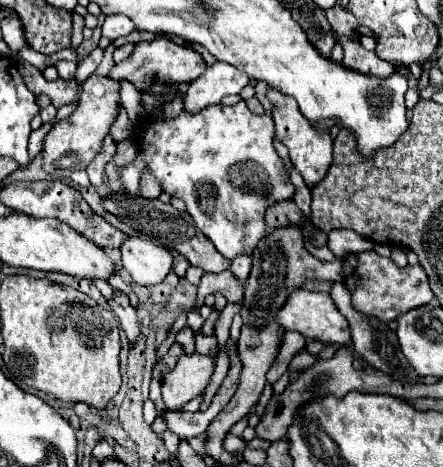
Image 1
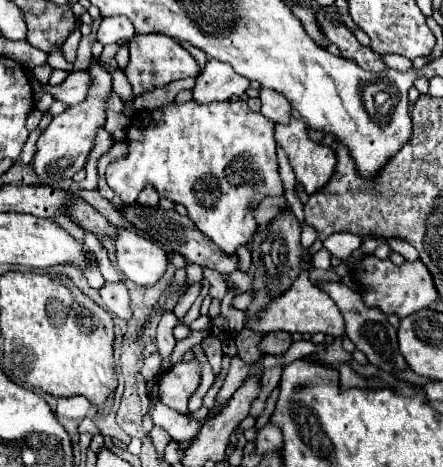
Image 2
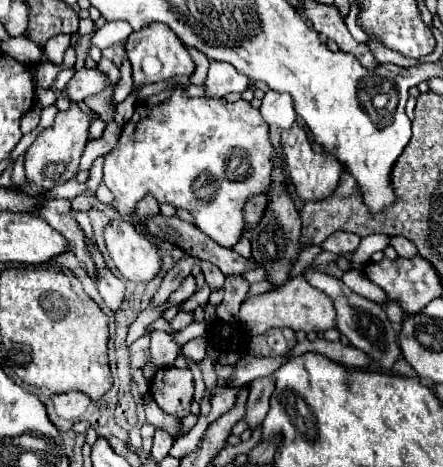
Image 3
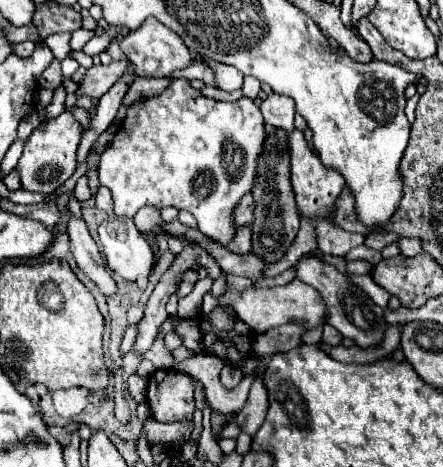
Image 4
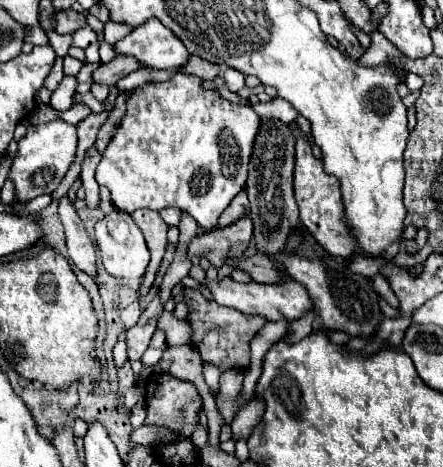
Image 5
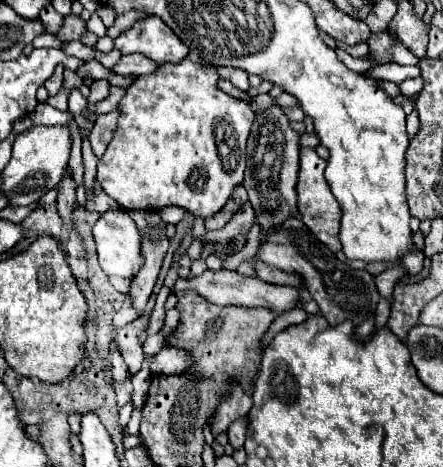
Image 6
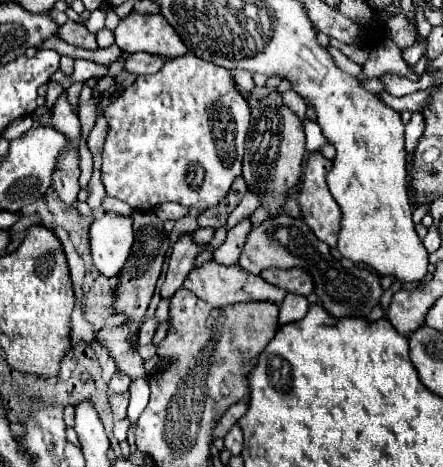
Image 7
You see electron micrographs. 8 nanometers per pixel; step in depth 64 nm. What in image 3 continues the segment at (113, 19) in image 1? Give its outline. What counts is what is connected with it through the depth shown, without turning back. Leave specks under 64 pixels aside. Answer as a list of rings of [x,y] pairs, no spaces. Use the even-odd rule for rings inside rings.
[[[114,20],[114,22],[104,22],[102,28],[96,30],[96,34],[92,36],[92,44],[98,46],[100,50],[116,44],[116,42],[124,42],[130,34],[132,34],[132,26],[124,20]]]

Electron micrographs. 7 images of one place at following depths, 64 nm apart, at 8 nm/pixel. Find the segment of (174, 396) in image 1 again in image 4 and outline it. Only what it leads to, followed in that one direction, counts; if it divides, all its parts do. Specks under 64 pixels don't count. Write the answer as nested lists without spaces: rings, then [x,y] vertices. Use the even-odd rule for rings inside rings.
[[[156,370],[156,374],[148,378],[148,402],[158,422],[190,420],[194,412],[192,392],[192,378],[182,372]]]

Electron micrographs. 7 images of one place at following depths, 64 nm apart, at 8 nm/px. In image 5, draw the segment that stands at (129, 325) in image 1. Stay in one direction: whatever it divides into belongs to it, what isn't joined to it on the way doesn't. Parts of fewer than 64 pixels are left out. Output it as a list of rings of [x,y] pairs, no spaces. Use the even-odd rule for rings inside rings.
[[[64,196],[58,206],[64,230],[66,230],[66,246],[68,246],[68,258],[88,276],[98,280],[98,268],[96,268],[96,248],[90,240],[80,216],[76,214],[76,208],[72,206],[70,198]]]

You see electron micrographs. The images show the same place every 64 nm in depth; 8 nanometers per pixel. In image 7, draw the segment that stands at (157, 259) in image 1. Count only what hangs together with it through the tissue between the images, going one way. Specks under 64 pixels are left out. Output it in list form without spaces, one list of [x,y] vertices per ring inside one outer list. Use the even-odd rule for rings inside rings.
[[[106,212],[90,226],[90,248],[96,268],[104,276],[118,276],[130,258],[134,230],[130,216]]]

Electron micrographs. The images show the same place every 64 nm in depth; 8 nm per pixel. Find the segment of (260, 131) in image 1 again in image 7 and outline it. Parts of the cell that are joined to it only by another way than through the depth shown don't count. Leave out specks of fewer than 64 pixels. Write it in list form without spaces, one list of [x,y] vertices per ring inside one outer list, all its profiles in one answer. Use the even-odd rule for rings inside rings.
[[[192,54],[168,60],[156,74],[138,76],[136,82],[104,110],[104,116],[110,130],[104,144],[102,184],[108,196],[126,202],[134,210],[150,210],[164,202],[178,202],[184,208],[204,212],[216,208],[228,194],[232,182],[242,174],[250,106],[238,94],[226,68],[208,64]]]

